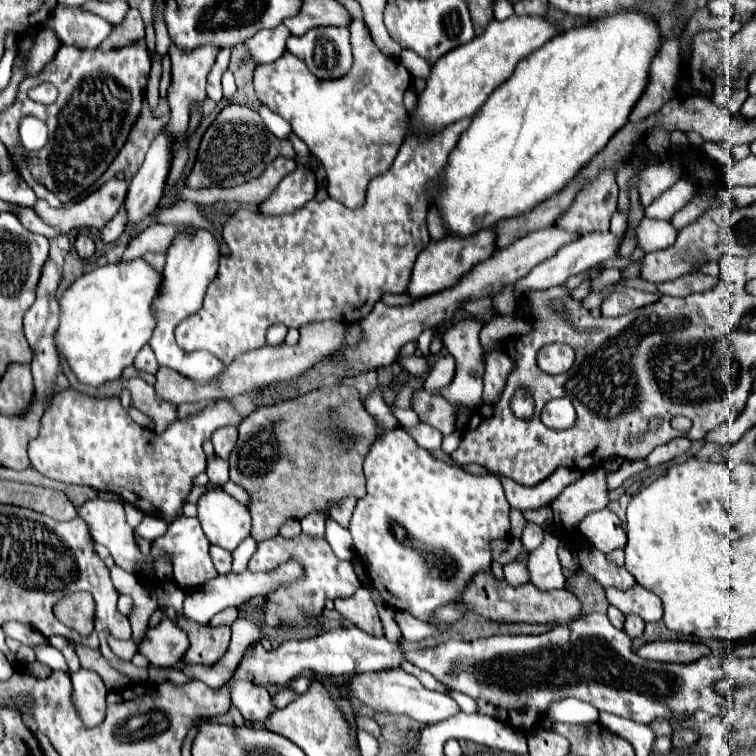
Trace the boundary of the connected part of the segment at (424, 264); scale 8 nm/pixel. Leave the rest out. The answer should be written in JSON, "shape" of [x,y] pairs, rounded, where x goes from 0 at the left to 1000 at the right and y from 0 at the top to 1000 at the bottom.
{"shape":[[[649,302],[631,307],[628,312],[618,312],[618,315],[607,315],[607,312],[591,312],[586,317],[578,320],[567,320],[567,325],[552,339],[541,378],[538,378],[538,392],[544,394],[560,394],[560,392],[570,392],[575,386],[583,386],[589,381],[597,381],[607,365],[612,365],[615,360],[620,360],[634,344],[644,344],[652,336],[652,317],[655,310],[649,307]]]}

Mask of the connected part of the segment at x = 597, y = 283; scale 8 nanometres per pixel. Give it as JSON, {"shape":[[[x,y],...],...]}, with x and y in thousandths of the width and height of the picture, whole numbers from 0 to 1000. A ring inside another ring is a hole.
{"shape":[[[813,354],[798,357],[790,368],[784,368],[784,373],[782,373],[782,384],[779,384],[779,386],[795,386],[798,381],[803,381],[803,378],[819,373],[819,370],[821,370],[821,360],[819,360],[819,357],[813,357]]]}

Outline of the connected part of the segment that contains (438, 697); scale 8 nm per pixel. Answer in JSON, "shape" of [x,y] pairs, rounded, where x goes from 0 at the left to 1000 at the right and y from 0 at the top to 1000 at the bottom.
{"shape":[[[530,884],[522,886],[509,886],[509,889],[480,889],[472,892],[464,899],[464,913],[467,918],[485,934],[501,939],[501,942],[515,942],[515,944],[538,944],[552,955],[560,958],[578,958],[586,955],[602,944],[607,944],[607,931],[583,915],[565,913],[549,894],[533,889]]]}

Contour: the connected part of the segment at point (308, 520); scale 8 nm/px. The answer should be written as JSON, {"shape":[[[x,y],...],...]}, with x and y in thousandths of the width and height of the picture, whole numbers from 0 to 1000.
{"shape":[[[414,677],[398,688],[398,698],[401,698],[401,706],[411,712],[425,712],[430,706],[430,683],[422,677]]]}

